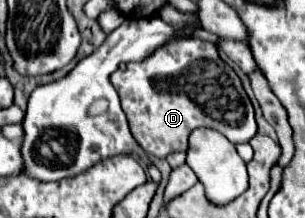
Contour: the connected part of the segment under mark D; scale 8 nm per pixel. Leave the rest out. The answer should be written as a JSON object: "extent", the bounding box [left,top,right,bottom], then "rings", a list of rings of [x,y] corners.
{"extent":[110,38,256,158],"rings":[[[178,38],[156,50],[156,54],[148,56],[142,62],[128,62],[126,70],[116,70],[110,76],[112,86],[116,88],[122,110],[126,112],[130,132],[136,142],[148,152],[158,158],[166,158],[172,152],[186,152],[188,150],[188,136],[194,128],[206,126],[222,132],[232,144],[248,142],[256,134],[256,120],[254,108],[248,94],[242,88],[240,78],[236,72],[218,56],[218,48],[210,42],[200,38]]]}

